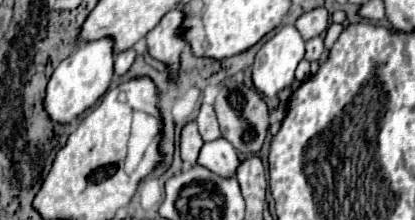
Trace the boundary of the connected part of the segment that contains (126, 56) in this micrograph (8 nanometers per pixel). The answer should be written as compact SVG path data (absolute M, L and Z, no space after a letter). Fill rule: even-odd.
M133 49L117 53L115 55L115 75L125 75L125 71L129 71L133 61L135 61L135 51Z

